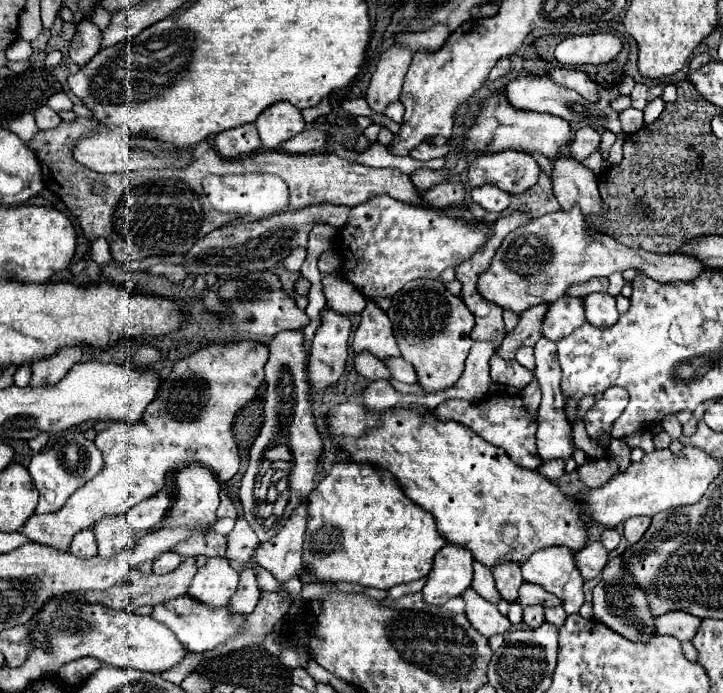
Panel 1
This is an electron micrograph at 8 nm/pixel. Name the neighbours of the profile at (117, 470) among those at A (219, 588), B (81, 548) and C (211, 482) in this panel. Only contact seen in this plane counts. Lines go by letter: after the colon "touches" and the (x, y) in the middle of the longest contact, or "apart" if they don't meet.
A: apart
B: touches (75, 533)
C: touches (201, 466)

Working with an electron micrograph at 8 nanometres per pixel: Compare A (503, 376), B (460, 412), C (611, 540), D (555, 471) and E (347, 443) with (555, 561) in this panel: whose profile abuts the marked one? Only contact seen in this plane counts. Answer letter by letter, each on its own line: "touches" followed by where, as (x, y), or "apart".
A: apart
B: apart
C: apart
D: apart
E: touches (550, 546)

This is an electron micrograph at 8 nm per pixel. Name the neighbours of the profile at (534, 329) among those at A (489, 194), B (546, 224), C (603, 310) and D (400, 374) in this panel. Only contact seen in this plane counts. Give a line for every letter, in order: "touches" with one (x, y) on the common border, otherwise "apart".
A: apart
B: touches (533, 305)
C: apart
D: apart

